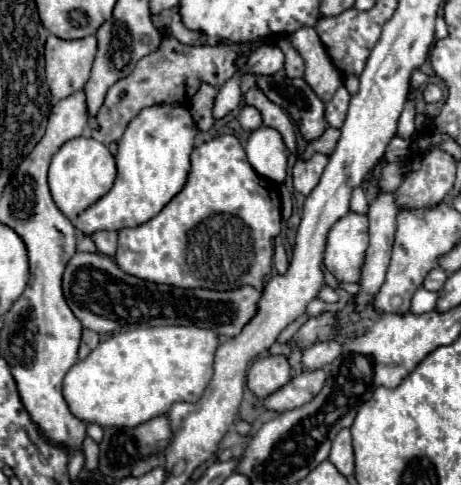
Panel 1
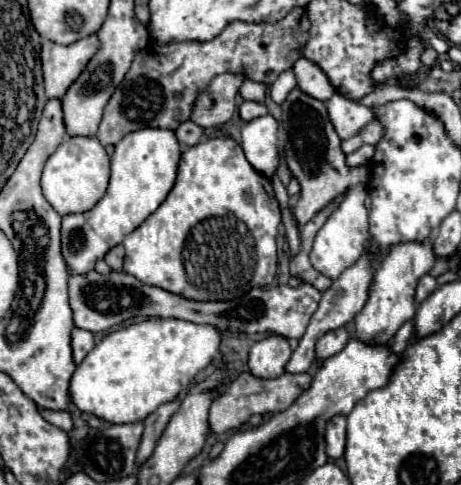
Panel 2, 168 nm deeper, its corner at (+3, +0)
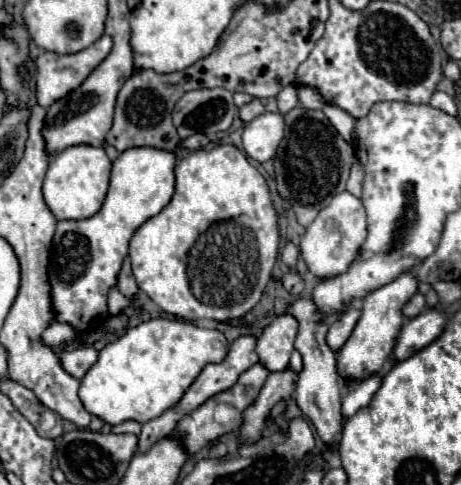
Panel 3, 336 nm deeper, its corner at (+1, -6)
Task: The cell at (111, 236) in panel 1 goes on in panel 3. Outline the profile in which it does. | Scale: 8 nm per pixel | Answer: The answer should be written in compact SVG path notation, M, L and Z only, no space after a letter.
M125 260L123 266L121 266L121 272L119 272L119 276L117 276L117 288L119 288L119 292L121 292L123 296L127 296L127 298L139 294L137 282L135 282L135 278L133 278L133 274L131 274L131 264L129 264L129 260Z

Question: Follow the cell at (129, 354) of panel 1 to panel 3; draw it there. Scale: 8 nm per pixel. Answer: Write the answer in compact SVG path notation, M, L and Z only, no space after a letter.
M165 318L147 320L99 352L97 362L81 380L79 398L89 414L111 426L125 420L145 424L177 404L207 364L217 364L225 356L227 340L219 330Z

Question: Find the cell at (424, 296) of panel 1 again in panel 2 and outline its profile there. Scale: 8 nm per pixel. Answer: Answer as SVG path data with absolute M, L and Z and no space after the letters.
M405 322L405 324L399 328L399 332L395 334L393 342L389 344L389 350L391 350L393 354L401 354L401 352L407 348L411 336L413 336L413 324L411 324L411 322Z

